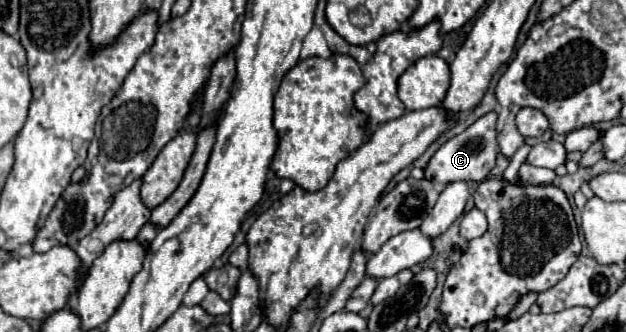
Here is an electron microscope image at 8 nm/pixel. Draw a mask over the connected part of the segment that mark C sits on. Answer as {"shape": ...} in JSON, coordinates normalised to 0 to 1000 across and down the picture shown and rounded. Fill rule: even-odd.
{"shape":[[[784,334],[784,340],[772,346],[768,358],[762,358],[740,401],[720,413],[711,437],[704,437],[679,503],[679,539],[692,545],[692,551],[708,551],[708,557],[724,551],[724,545],[768,551],[781,527],[781,515],[791,503],[791,479],[797,461],[791,364],[794,364],[794,340]]]}

